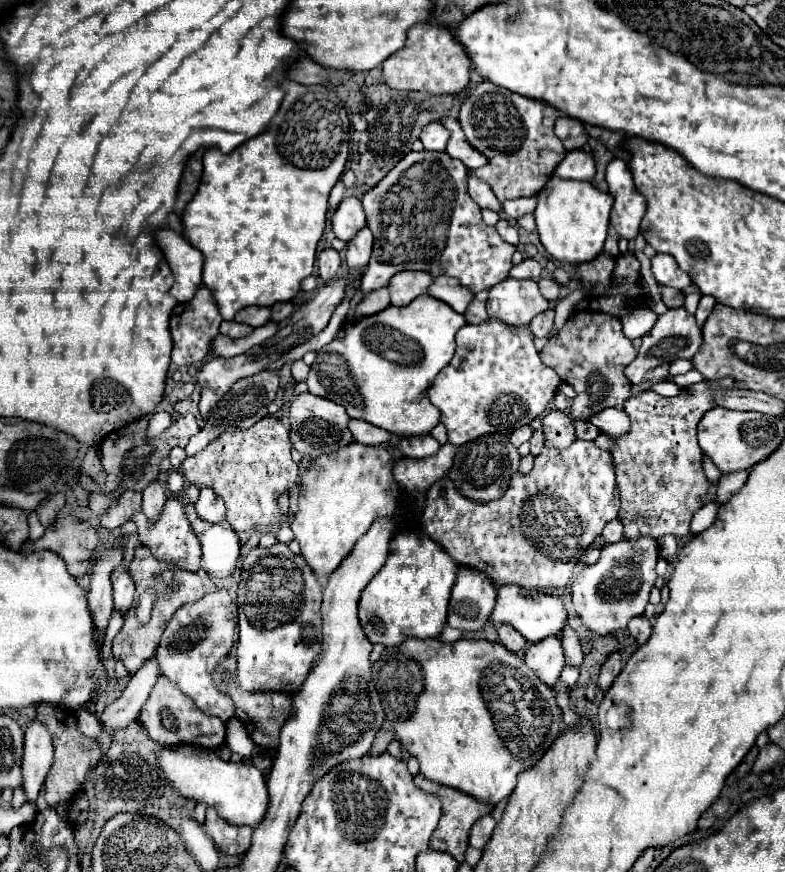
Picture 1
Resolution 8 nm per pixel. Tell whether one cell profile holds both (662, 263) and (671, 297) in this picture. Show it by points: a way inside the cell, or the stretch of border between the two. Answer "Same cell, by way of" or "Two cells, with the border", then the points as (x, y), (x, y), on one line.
Two cells, with the border (659, 283), (663, 284), (664, 286), (669, 286), (672, 288), (676, 288), (676, 290), (682, 291)

